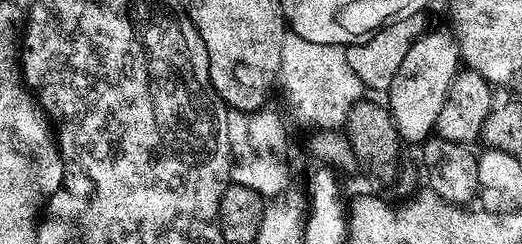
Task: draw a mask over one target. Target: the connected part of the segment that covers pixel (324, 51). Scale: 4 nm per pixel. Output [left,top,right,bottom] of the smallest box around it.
[278,31,366,130]

